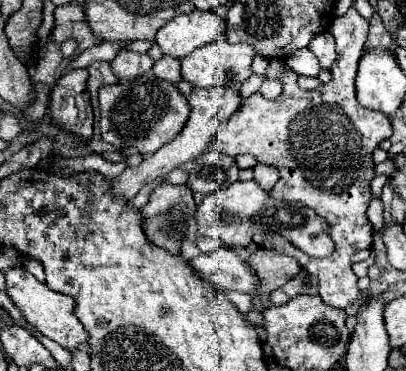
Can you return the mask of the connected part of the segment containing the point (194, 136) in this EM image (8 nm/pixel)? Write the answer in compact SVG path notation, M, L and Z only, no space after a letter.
M194 88L192 94L188 96L188 102L190 102L190 118L188 118L186 126L182 128L182 132L170 144L162 146L158 152L154 152L150 156L144 156L144 162L138 168L126 168L118 178L110 180L112 192L116 196L122 196L122 198L130 200L130 198L134 198L138 194L138 190L146 182L150 182L150 180L154 180L158 176L164 176L170 170L174 170L174 168L202 156L210 148L210 142L214 140L214 136L216 136L218 128L222 126L222 122L226 122L236 112L236 108L240 104L240 96L236 92L226 92L226 88L210 88L210 90Z

